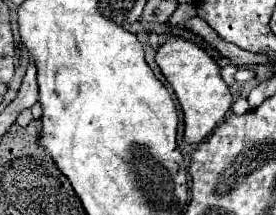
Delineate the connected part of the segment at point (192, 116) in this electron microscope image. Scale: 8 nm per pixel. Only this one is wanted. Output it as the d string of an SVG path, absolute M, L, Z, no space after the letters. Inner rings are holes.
M170 35L164 45L160 45L156 53L156 63L162 69L164 77L172 85L182 111L184 111L184 141L186 143L200 143L204 141L212 129L224 121L228 109L232 107L232 95L226 81L220 77L220 67L216 61L198 45L178 39Z

